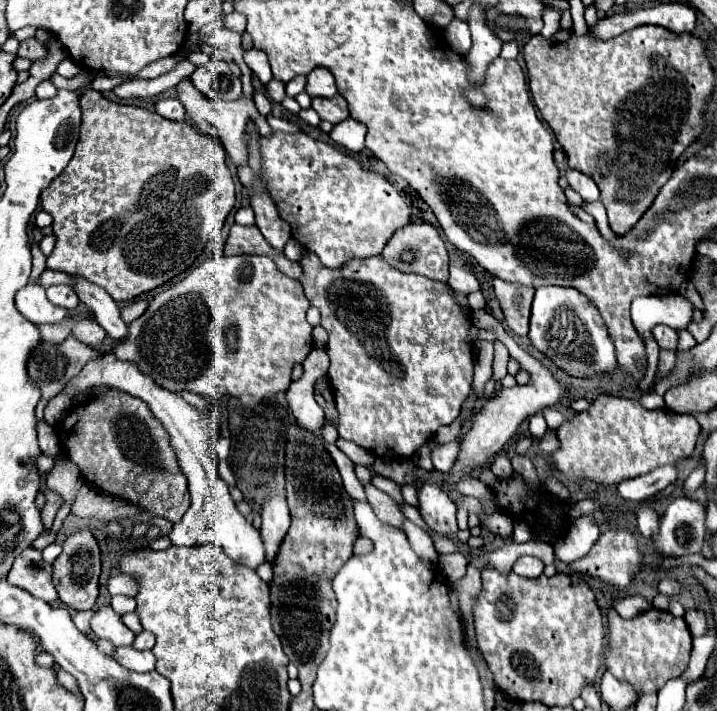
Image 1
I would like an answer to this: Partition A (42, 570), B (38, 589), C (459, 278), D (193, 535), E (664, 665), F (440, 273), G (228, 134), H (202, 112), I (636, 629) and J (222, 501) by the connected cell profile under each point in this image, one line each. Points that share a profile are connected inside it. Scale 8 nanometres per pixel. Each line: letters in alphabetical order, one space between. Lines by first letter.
A B
C
D J
E I
F
G H

